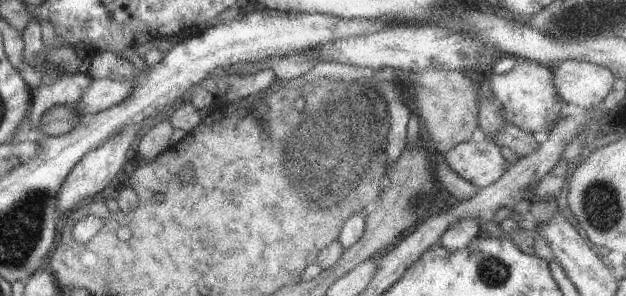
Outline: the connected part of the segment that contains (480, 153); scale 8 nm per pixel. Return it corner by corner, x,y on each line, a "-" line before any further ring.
480,136
454,145
441,158
457,176
479,189
499,180
507,170
499,145

